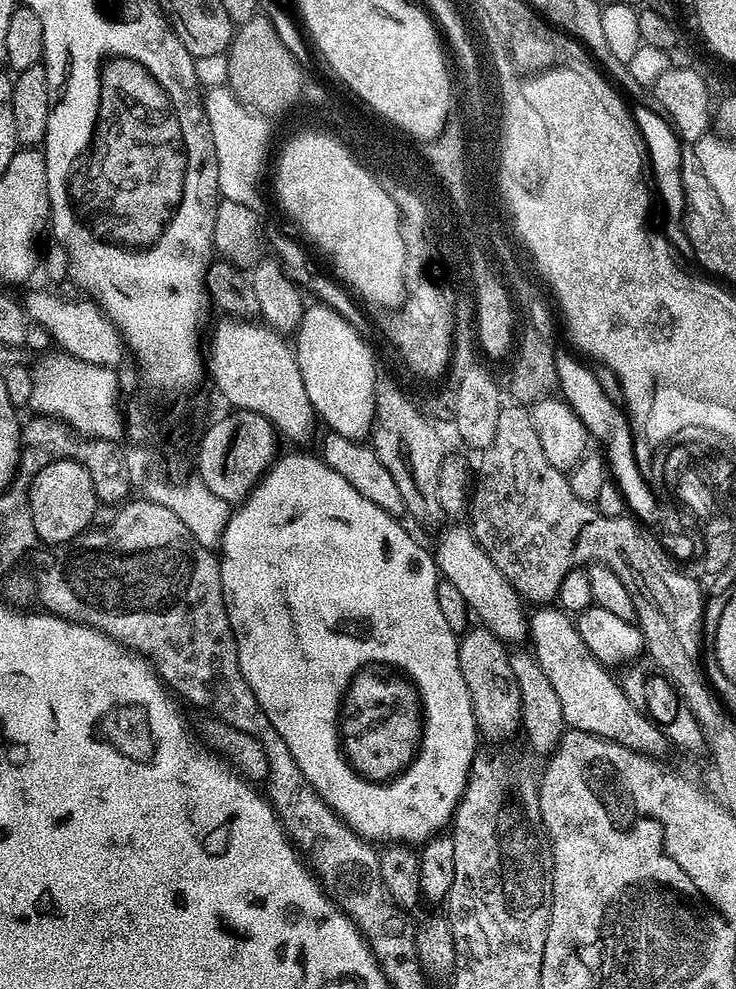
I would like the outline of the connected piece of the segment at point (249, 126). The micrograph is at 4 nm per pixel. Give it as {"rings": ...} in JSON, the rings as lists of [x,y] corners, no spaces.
{"rings":[[[226,86],[207,89],[202,103],[214,142],[220,196],[238,204],[252,206],[270,142],[270,128],[265,121],[267,119],[261,113],[241,104]]]}

